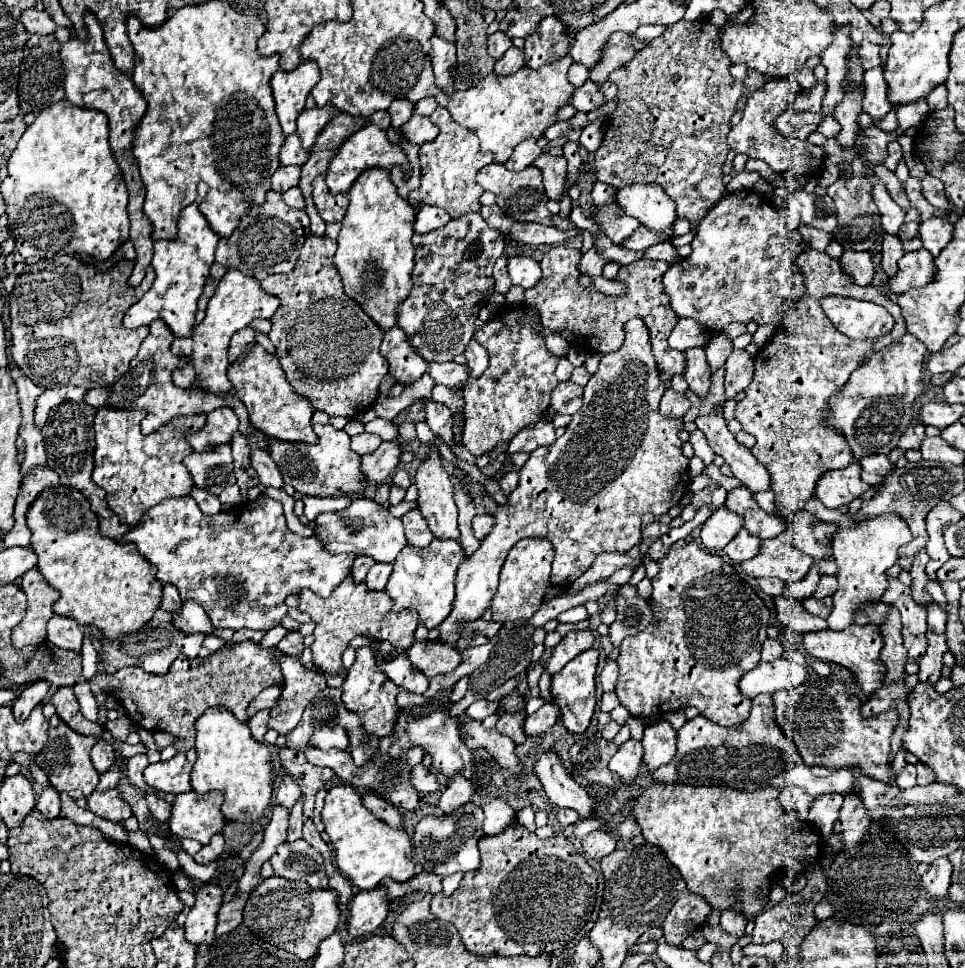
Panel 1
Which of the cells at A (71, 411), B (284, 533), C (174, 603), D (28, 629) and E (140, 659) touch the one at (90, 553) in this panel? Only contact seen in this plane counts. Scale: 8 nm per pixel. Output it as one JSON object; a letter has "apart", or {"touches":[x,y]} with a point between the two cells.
{"A":{"touches":[84,497]},"B":{"touches":[145,558]},"C":{"touches":[161,595]},"D":{"touches":[51,586]},"E":{"touches":[125,633]}}

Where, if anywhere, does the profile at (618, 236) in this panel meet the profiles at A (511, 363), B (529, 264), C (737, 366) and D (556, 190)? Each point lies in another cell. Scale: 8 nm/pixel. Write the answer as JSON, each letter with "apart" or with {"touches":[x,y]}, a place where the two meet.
{"A":"apart","B":"apart","C":"apart","D":"apart"}

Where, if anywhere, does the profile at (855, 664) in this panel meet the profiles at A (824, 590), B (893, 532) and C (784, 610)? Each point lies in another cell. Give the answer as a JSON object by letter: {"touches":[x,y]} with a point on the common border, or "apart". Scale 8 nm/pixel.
{"A":"apart","B":{"touches":[841,629]},"C":{"touches":[814,631]}}

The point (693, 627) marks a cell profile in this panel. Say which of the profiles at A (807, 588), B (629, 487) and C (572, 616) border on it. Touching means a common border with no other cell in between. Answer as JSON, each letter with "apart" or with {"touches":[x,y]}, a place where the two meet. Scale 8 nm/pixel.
{"A":"apart","B":"apart","C":"apart"}

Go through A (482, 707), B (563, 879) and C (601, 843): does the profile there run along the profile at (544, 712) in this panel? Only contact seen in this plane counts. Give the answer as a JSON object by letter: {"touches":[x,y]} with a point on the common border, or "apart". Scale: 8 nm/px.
{"A":"apart","B":"apart","C":"apart"}

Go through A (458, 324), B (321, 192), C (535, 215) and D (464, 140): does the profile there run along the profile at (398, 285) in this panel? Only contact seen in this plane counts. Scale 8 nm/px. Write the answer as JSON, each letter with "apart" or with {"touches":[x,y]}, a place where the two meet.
{"A":{"touches":[410,278]},"B":{"touches":[347,206]},"C":"apart","D":{"touches":[410,202]}}

